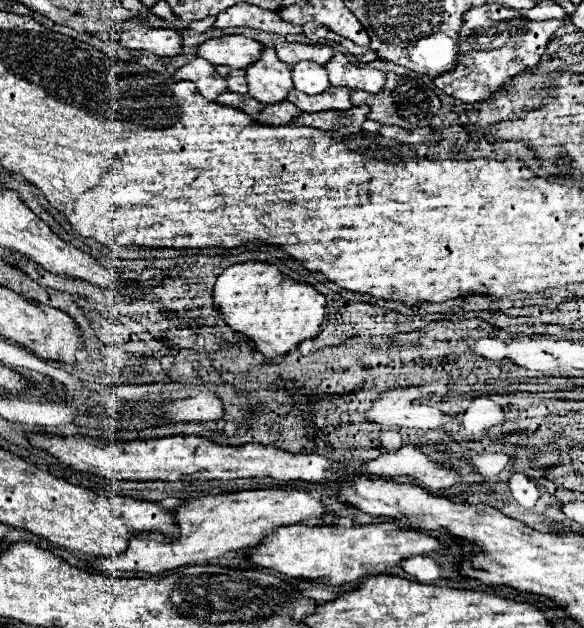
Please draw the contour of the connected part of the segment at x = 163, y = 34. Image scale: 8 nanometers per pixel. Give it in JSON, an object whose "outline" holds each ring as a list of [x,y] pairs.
{"outline":[[[126,21],[130,23],[124,31],[120,31],[120,43],[126,49],[148,49],[156,55],[178,55],[182,53],[182,39],[176,29],[154,29],[142,21]]]}

